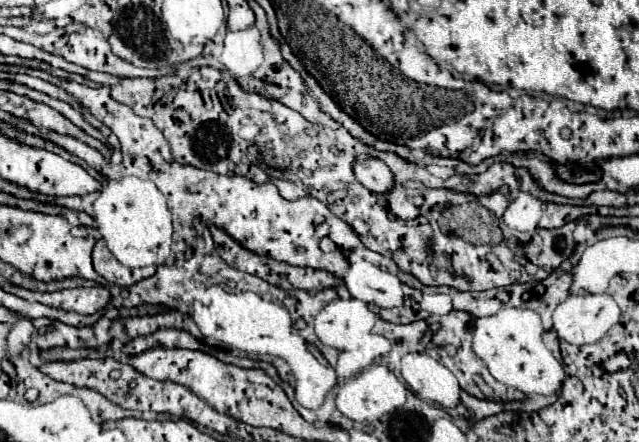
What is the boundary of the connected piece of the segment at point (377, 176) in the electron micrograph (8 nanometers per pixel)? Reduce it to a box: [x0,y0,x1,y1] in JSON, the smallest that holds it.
[355,158,395,194]

